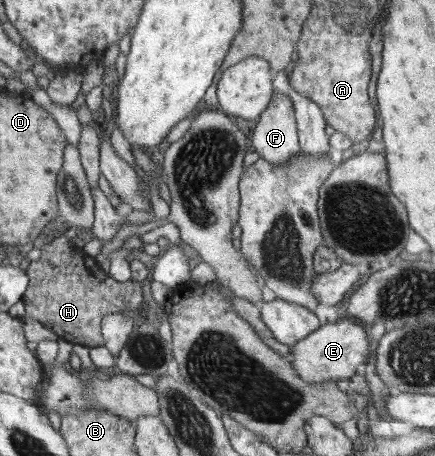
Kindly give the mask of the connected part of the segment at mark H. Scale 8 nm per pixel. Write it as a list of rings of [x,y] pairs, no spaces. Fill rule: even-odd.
[[[62,235],[41,248],[40,258],[31,262],[27,273],[31,284],[25,298],[26,315],[51,329],[62,339],[85,347],[106,347],[103,317],[111,313],[134,318],[136,329],[147,320],[142,284],[130,279],[118,282],[100,268],[99,258],[87,256],[70,246],[70,238]]]

